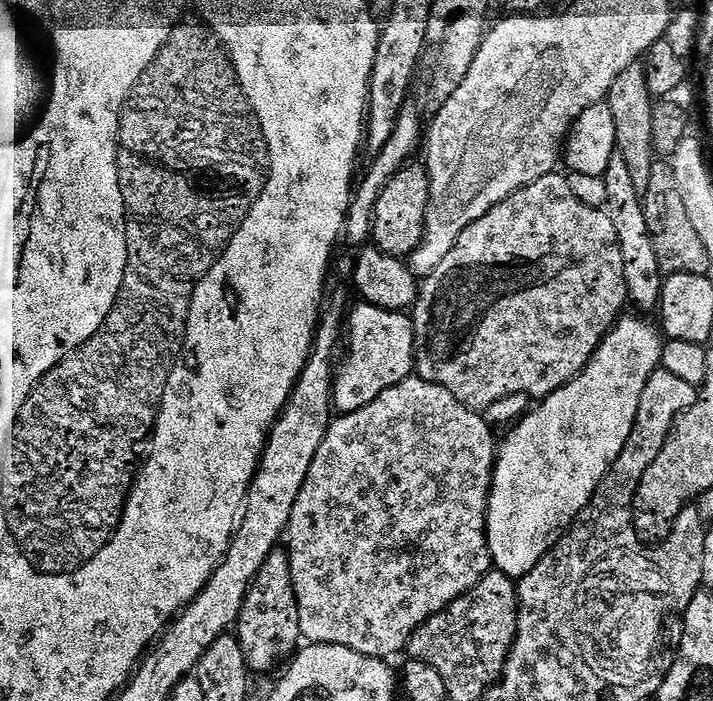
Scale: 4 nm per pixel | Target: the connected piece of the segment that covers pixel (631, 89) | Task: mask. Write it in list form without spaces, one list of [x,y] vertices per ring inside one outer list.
[[[643,63],[632,64],[618,78],[614,78],[614,86],[610,86],[606,101],[610,113],[614,116],[614,126],[617,128],[616,150],[620,151],[629,166],[630,178],[636,191],[644,194],[652,184],[652,106],[654,97],[646,86],[646,74]]]

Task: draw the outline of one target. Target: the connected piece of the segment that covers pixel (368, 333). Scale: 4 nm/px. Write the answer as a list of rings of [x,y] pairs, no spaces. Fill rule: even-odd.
[[[357,303],[351,305],[346,316],[346,351],[332,379],[332,407],[340,414],[370,406],[382,390],[398,386],[398,382],[413,375],[416,367],[415,323],[399,311]]]

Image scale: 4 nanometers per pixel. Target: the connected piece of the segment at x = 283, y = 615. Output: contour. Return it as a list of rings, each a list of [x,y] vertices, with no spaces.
[[[277,546],[266,558],[266,562],[262,562],[260,572],[249,584],[240,611],[239,628],[238,639],[244,657],[248,659],[249,669],[268,668],[271,664],[283,665],[293,655],[297,647],[296,640],[301,639],[300,619],[296,616],[296,591],[292,581],[290,558],[283,547]]]

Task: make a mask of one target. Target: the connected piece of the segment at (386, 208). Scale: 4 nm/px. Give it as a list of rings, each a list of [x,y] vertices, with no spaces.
[[[405,166],[395,176],[389,178],[386,187],[378,194],[378,202],[374,206],[370,240],[375,247],[388,256],[399,258],[411,257],[412,251],[415,248],[419,248],[424,239],[424,219],[426,218],[428,199],[430,198],[430,182],[428,181],[428,173],[423,167],[411,167]]]

